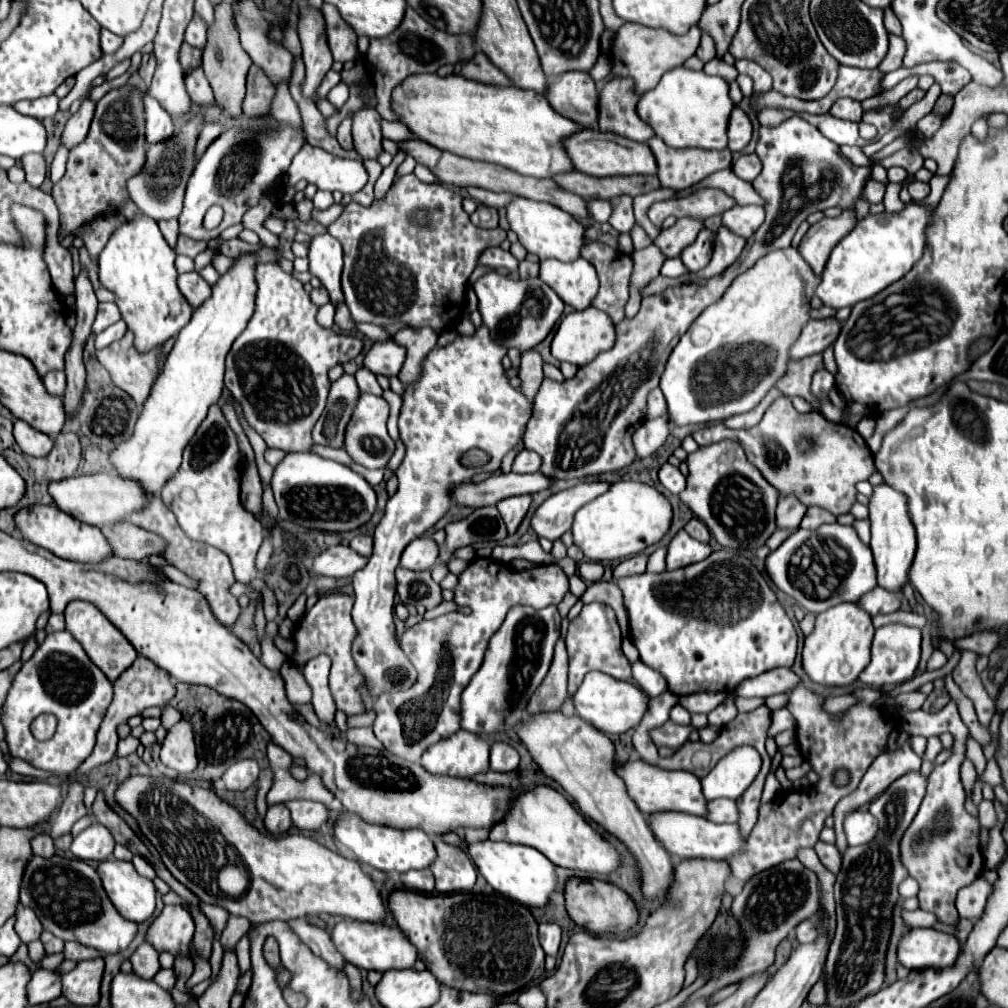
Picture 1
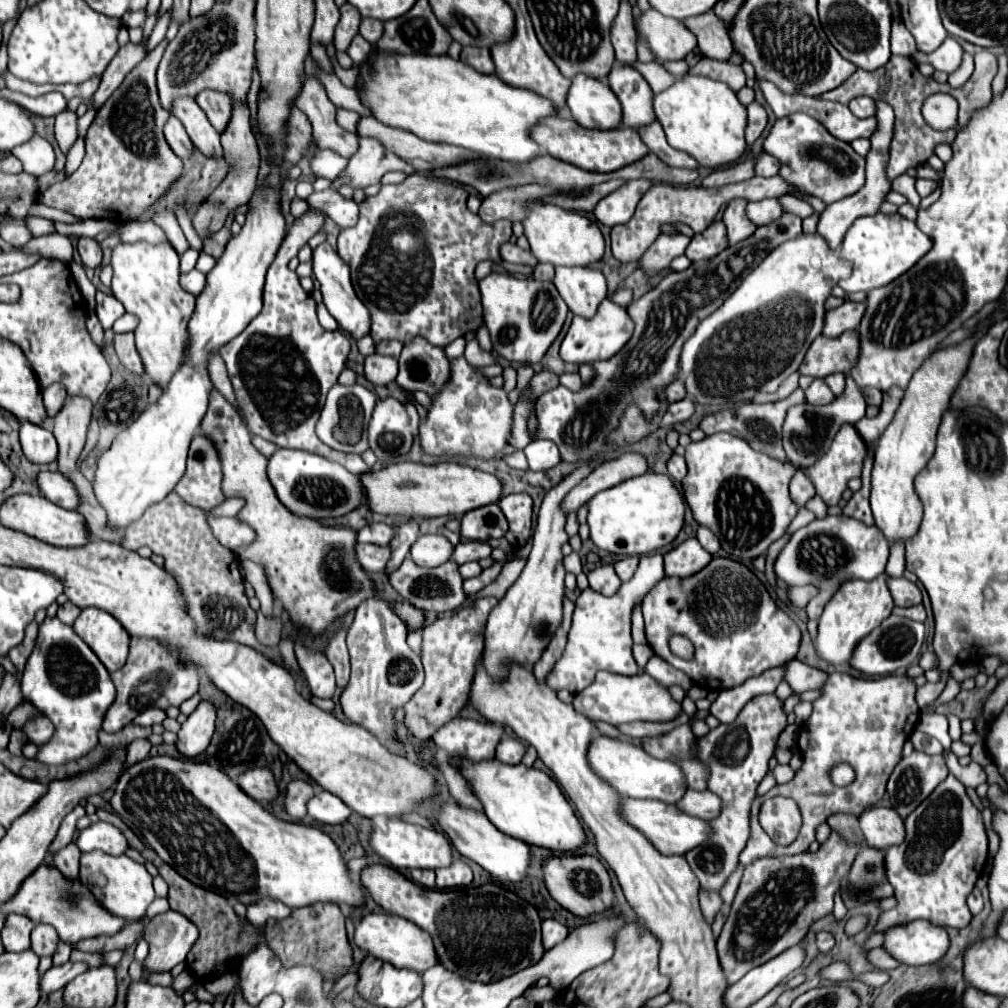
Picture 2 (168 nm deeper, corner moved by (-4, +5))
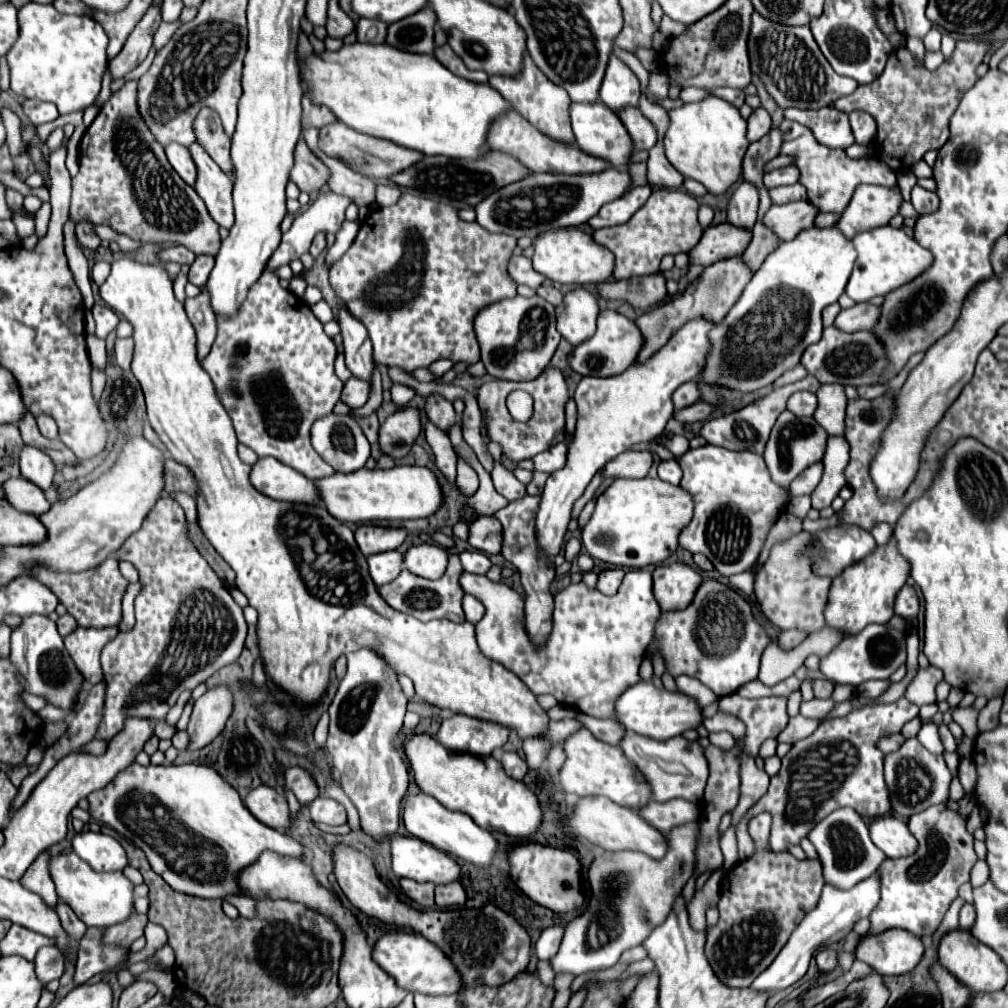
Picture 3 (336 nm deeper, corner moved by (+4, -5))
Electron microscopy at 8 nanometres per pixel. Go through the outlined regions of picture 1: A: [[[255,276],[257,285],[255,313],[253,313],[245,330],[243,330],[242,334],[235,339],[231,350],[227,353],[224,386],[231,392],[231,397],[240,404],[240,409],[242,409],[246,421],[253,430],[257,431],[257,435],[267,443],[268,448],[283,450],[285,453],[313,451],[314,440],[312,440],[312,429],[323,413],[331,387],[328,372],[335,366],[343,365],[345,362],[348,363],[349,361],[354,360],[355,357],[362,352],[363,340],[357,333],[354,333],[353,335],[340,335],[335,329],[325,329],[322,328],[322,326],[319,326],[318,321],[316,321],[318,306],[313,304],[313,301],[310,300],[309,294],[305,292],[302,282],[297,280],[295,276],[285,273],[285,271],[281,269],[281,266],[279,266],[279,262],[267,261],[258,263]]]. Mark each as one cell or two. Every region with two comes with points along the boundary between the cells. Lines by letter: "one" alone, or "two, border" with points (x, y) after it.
A: one

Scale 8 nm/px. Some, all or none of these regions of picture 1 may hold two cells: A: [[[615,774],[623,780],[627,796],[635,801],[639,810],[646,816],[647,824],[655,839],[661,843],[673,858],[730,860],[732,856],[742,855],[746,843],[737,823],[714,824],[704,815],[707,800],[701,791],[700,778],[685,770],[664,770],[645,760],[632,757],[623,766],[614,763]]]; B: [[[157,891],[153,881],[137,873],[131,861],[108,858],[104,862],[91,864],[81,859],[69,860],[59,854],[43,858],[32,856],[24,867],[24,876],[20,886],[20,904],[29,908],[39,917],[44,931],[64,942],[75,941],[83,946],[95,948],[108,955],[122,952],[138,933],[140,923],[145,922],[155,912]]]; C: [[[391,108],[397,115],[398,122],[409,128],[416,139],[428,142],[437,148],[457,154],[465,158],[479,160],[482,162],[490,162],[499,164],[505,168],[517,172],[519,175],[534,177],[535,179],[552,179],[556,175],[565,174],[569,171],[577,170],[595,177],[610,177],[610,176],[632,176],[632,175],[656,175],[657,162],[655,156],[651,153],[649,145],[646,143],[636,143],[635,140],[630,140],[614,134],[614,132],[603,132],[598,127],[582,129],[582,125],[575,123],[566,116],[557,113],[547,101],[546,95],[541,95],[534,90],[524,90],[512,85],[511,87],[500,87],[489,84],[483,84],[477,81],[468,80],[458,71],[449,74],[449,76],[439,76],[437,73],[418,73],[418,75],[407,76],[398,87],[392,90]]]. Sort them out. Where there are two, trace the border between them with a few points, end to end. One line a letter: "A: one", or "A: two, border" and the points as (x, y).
A: two, border (703, 816), (685, 811), (664, 810), (649, 814), (646, 817)
B: two, border (95, 864), (98, 878), (112, 905), (125, 918), (138, 924)
C: two, border (582, 130), (575, 131), (564, 141), (565, 153), (573, 164), (574, 169)

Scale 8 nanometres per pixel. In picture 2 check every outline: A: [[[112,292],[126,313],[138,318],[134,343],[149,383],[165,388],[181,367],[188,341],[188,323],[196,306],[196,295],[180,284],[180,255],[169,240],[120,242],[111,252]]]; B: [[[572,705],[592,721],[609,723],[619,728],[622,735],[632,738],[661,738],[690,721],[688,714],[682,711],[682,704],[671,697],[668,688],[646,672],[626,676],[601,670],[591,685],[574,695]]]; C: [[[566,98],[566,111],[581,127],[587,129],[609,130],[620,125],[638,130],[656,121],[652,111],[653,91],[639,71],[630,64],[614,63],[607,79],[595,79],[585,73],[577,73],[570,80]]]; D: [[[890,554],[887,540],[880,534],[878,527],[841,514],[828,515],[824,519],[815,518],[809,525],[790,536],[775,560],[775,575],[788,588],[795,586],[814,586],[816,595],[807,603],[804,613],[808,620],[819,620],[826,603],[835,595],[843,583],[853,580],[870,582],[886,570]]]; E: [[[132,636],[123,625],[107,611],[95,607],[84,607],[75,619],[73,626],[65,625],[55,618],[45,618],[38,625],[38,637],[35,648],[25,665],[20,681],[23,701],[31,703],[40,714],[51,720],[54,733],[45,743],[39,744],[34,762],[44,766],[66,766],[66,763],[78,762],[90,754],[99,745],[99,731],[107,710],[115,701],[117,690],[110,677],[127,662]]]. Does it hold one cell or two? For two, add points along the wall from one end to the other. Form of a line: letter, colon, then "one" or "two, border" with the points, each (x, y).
A: one
B: two, border (681, 711), (670, 720), (634, 721), (621, 723), (618, 727)
C: two, border (607, 79), (608, 87), (618, 100), (621, 111), (619, 122), (621, 124)
D: one
E: two, border (73, 626), (74, 632), (93, 651), (110, 673)

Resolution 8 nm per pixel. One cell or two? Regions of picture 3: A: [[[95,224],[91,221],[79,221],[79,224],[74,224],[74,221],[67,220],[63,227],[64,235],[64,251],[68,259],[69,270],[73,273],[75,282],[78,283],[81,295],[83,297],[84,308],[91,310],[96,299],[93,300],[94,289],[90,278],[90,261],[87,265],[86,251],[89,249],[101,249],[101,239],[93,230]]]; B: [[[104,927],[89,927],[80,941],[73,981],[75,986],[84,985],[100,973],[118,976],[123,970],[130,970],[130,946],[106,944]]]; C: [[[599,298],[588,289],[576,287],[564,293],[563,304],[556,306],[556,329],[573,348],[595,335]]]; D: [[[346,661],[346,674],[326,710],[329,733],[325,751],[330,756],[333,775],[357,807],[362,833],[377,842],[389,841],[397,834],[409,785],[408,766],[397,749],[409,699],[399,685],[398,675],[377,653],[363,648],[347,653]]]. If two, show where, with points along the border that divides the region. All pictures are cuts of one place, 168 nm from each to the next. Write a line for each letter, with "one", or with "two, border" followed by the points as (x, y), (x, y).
A: two, border (76, 224), (74, 230), (77, 243), (85, 251)
B: one
C: one
D: one

